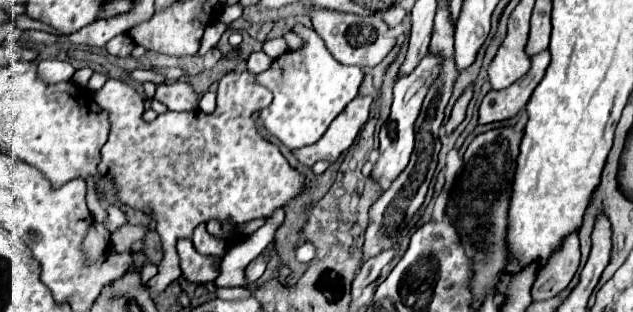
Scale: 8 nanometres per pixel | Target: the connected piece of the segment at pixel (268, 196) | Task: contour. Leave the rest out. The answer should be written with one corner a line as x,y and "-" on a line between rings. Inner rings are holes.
250,70
226,74
218,86
216,110
204,114
202,110
190,112
164,112
154,122
144,122
144,100
126,82
110,78
106,88
94,92
94,100
110,112
110,138
102,148
100,174
110,178
118,190
118,198
134,210
148,214
156,222
156,232
162,238
164,258
158,266
158,274
150,280
152,292
162,292
170,282
180,278
180,266
176,256
176,242
190,238
198,224
208,220
242,224
256,218
270,218
276,210
284,210
286,204
300,196
306,186
306,178
296,172
288,160
280,154
278,146
268,142
256,128
254,112
266,108
272,102
272,92
256,82
256,74

